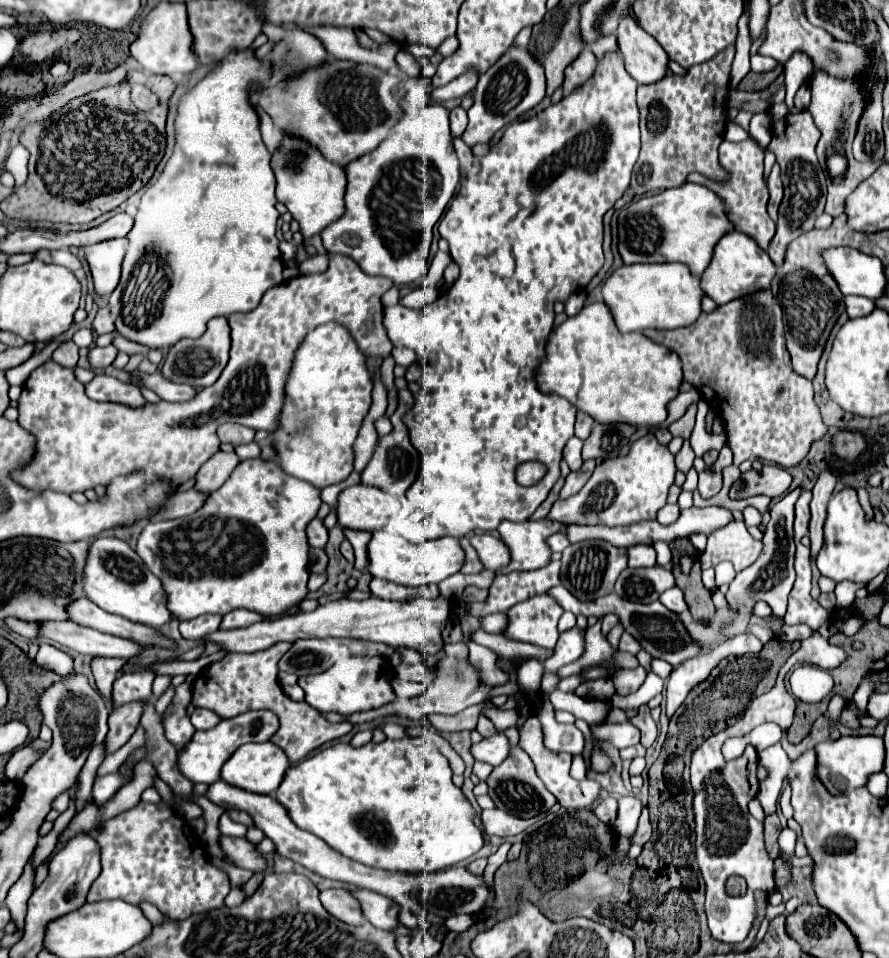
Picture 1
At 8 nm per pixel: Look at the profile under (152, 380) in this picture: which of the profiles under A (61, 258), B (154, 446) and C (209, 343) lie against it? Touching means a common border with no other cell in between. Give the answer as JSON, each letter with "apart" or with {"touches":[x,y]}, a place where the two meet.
{"A":"apart","B":{"touches":[180,401]},"C":{"touches":[177,382]}}

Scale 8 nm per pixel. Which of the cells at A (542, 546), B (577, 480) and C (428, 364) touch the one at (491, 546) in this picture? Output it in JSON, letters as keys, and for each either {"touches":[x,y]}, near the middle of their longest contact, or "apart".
{"A":{"touches":[507,549]},"B":"apart","C":{"touches":[484,531]}}

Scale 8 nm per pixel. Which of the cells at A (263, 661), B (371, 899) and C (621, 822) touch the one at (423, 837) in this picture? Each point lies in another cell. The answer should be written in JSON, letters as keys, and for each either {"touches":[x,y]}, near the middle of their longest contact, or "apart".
{"A":{"touches":[300,759]},"B":"apart","C":"apart"}

